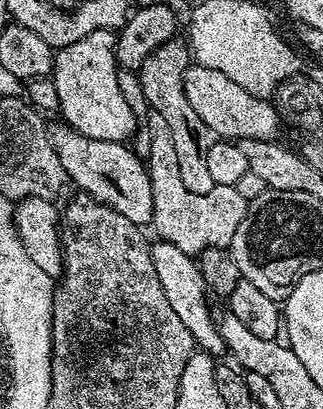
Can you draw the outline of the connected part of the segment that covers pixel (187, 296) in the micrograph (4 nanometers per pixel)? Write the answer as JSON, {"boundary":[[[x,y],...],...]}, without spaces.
{"boundary":[[[156,241],[151,247],[154,269],[160,279],[165,298],[169,306],[176,311],[177,318],[188,327],[196,347],[211,356],[220,357],[226,349],[223,335],[220,334],[215,316],[211,314],[207,304],[207,289],[200,271],[198,261],[188,252],[181,251],[167,241]]]}

